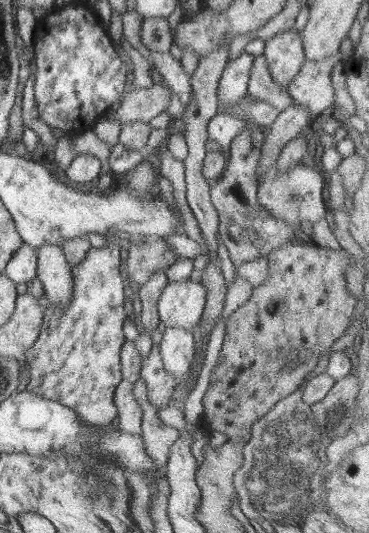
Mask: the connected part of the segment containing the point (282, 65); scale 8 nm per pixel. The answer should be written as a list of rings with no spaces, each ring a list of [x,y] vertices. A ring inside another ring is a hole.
[[[293,27],[268,39],[265,42],[264,55],[275,83],[286,88],[305,61],[300,32]]]

